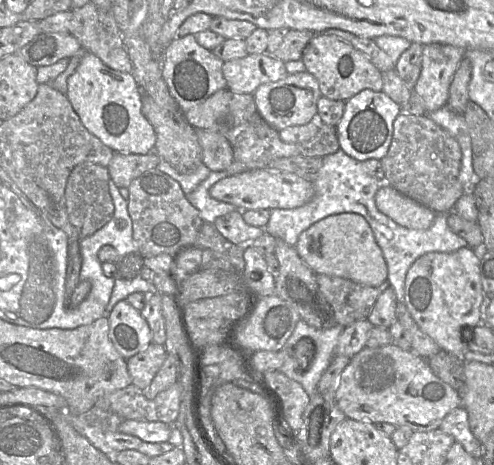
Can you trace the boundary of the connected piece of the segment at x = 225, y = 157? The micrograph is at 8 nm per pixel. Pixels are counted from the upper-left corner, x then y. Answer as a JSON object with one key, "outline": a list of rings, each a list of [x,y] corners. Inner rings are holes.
{"outline":[[[196,129],[198,141],[202,149],[202,162],[210,171],[226,170],[234,161],[233,148],[230,142],[222,135]]]}

